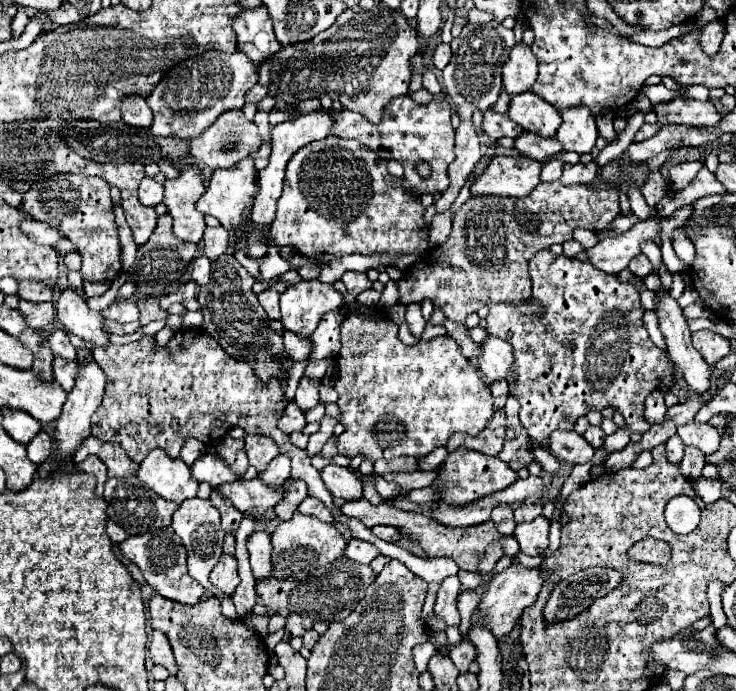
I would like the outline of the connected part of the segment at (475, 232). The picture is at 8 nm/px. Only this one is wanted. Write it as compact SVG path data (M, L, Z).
M610 162L604 168L600 168L602 178L610 180L610 190L600 190L594 192L592 188L586 186L564 186L560 182L540 182L536 190L532 190L526 198L502 198L502 196L476 196L464 202L454 218L452 218L452 234L450 238L428 250L420 264L418 260L404 272L400 282L400 302L404 306L412 302L422 302L422 300L432 300L436 308L444 312L446 318L454 322L464 322L464 318L476 310L480 310L480 304L496 304L496 302L510 302L510 304L524 304L530 300L532 292L532 282L528 276L528 260L540 252L550 248L552 244L562 244L570 240L570 234L574 232L576 226L600 232L610 226L610 222L618 216L618 174L620 174L618 162Z

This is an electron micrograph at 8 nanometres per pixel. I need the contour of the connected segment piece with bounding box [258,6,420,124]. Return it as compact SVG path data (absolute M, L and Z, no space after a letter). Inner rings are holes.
M360 6L348 8L328 30L308 42L284 46L278 56L268 58L258 70L260 84L266 84L270 88L268 94L276 96L286 106L294 100L322 98L324 90L332 90L332 98L340 100L342 108L358 112L368 122L378 124L390 100L408 94L412 76L410 58L420 50L418 38L400 36L400 32L416 32L406 16L402 18L400 10L386 8L384 16L374 8L368 12ZM380 52L384 52L384 56L378 60Z

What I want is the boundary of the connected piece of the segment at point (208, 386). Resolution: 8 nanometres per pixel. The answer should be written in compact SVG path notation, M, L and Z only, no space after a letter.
M202 328L178 330L166 346L158 346L154 336L142 336L132 344L108 344L108 348L94 348L92 356L108 378L104 400L92 416L92 436L104 442L120 444L134 462L144 460L152 448L162 448L170 458L176 458L180 456L180 450L188 438L214 446L234 426L242 426L246 434L272 438L278 448L290 456L292 476L304 480L310 494L324 500L324 504L332 508L336 522L349 525L353 537L370 542L384 556L400 560L426 582L440 584L444 578L454 576L460 570L450 558L418 558L398 544L378 540L362 522L342 514L340 508L334 506L332 494L324 486L320 472L310 464L306 450L290 444L288 436L276 426L286 408L280 384L276 380L272 380L268 386L260 384L248 362L228 356Z

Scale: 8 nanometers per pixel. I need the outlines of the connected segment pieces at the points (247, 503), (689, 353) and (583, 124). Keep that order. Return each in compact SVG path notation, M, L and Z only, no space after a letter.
M260 478L254 480L236 480L230 484L220 486L220 492L224 498L228 498L234 508L238 508L242 514L248 514L256 522L268 522L274 520L274 506L284 496L284 486L268 486Z
M660 290L656 296L660 298L656 314L660 320L660 330L668 342L668 356L674 366L684 374L690 390L702 394L710 386L710 366L692 346L690 330L678 302L664 290Z
M568 108L562 112L562 124L558 128L556 138L564 144L566 150L588 154L594 148L598 138L598 128L592 112L588 108Z

